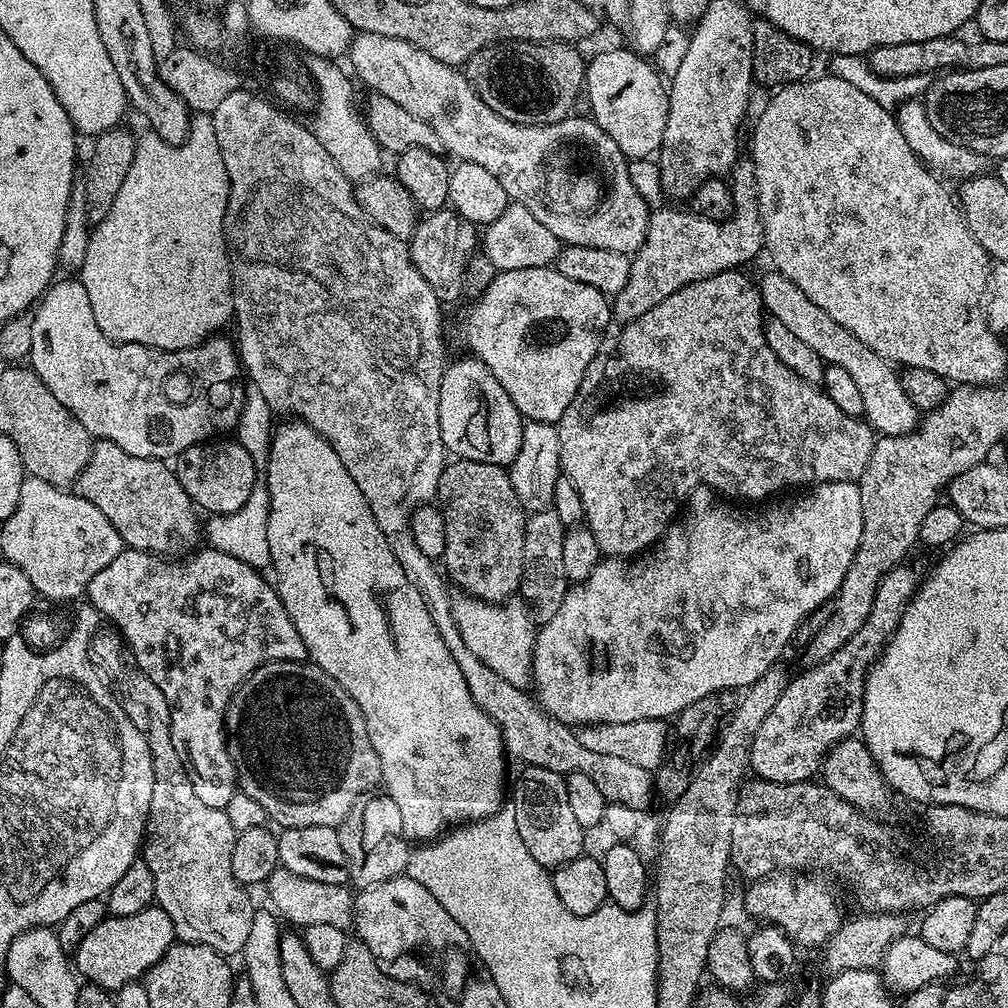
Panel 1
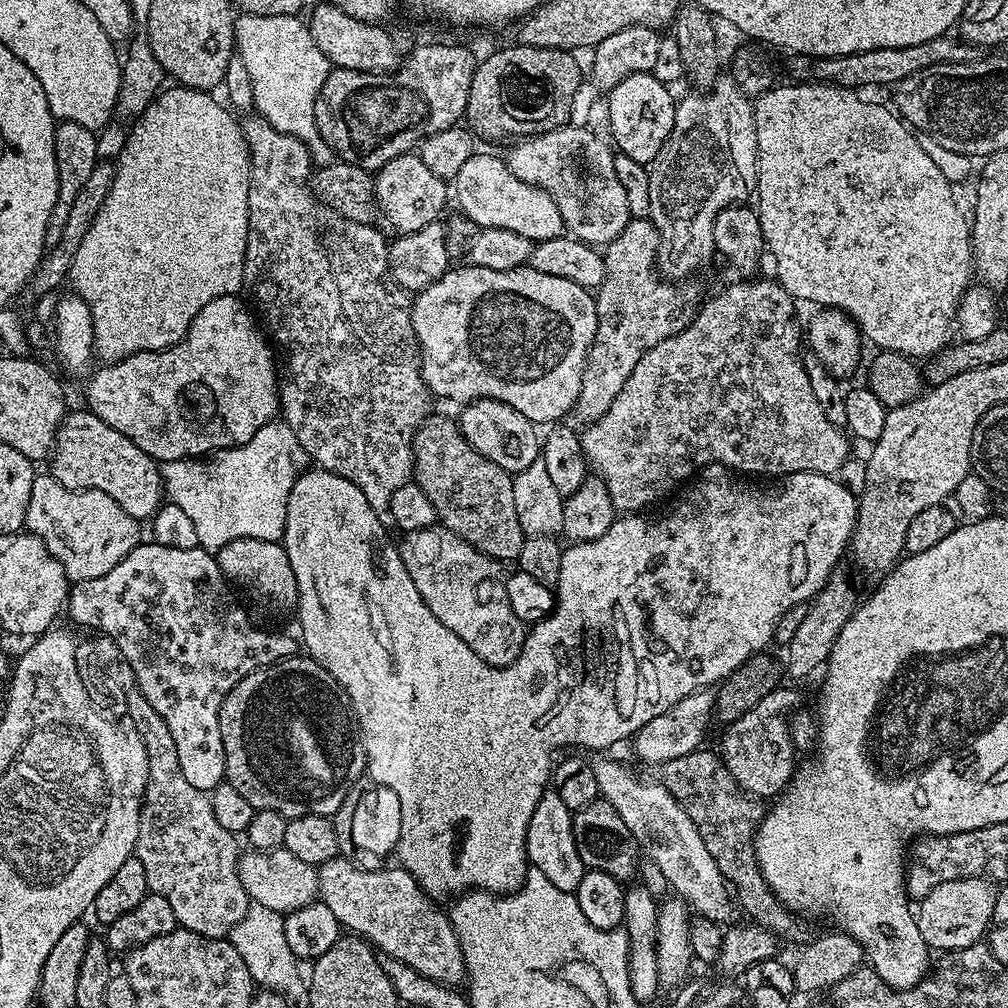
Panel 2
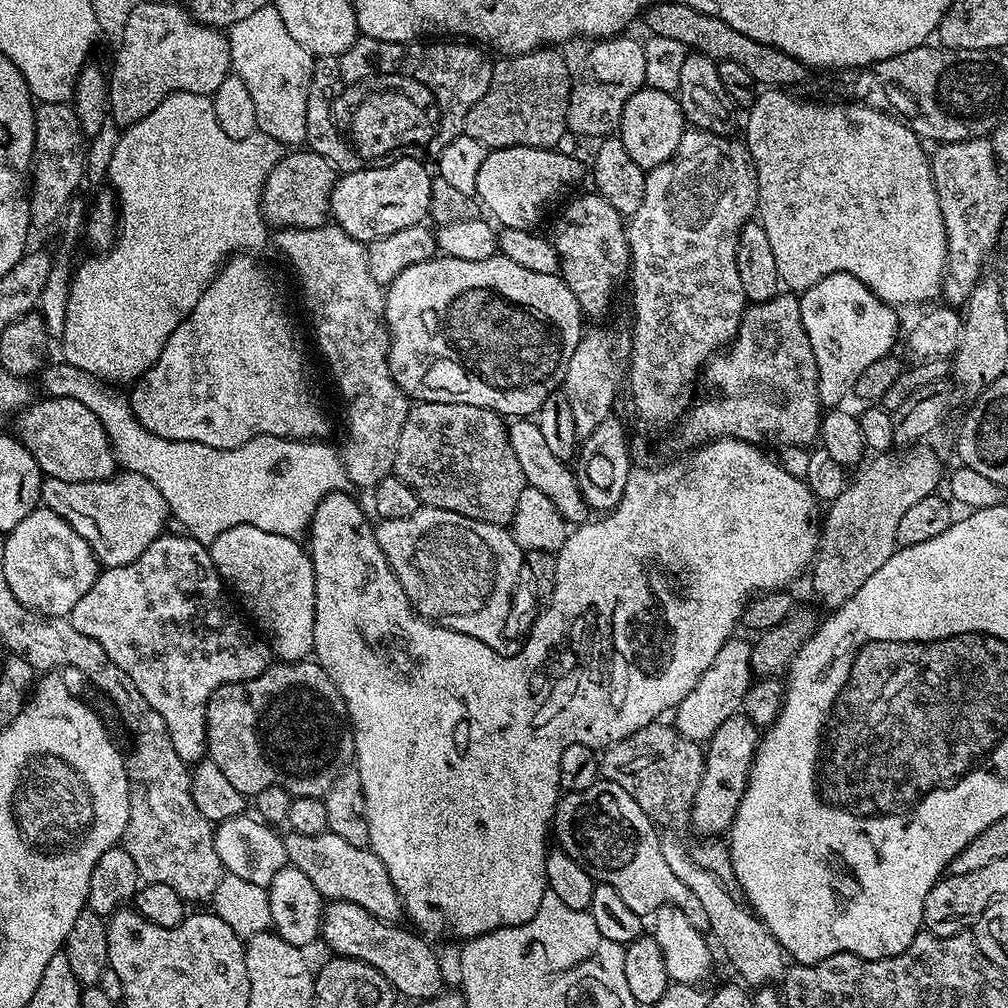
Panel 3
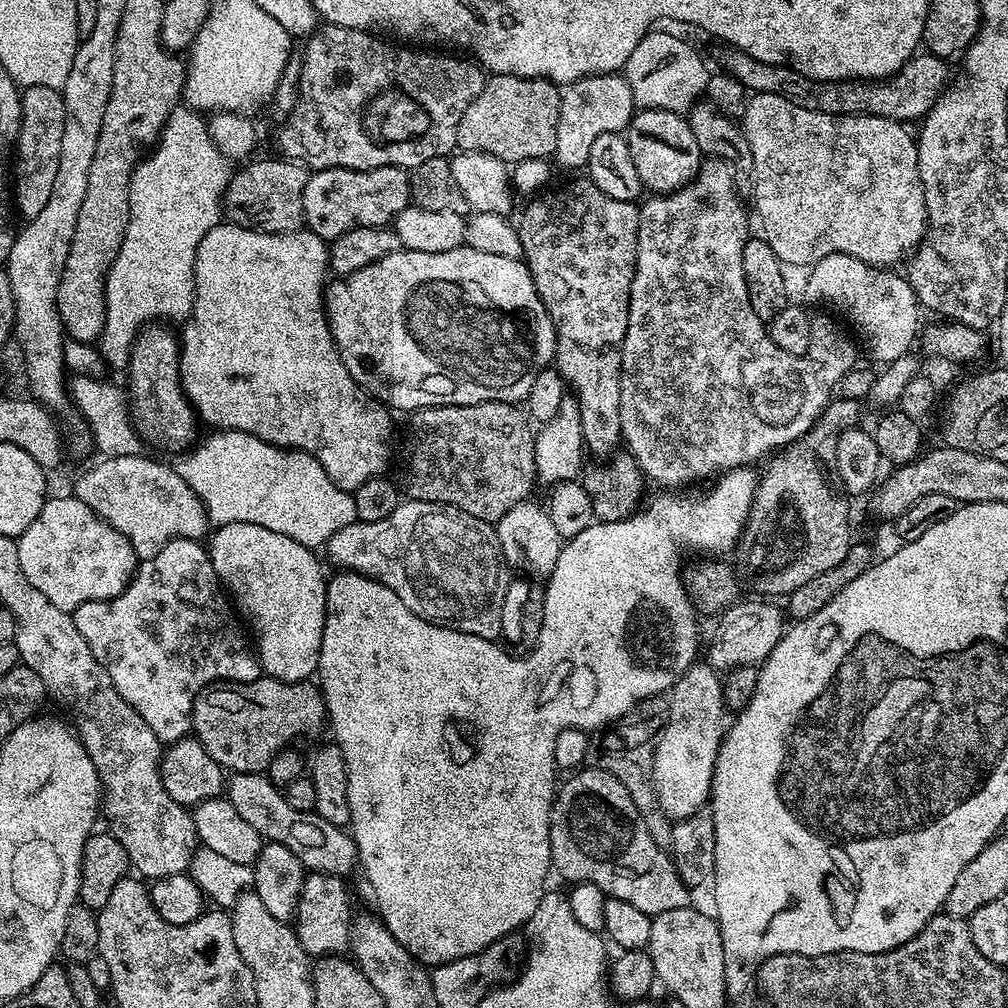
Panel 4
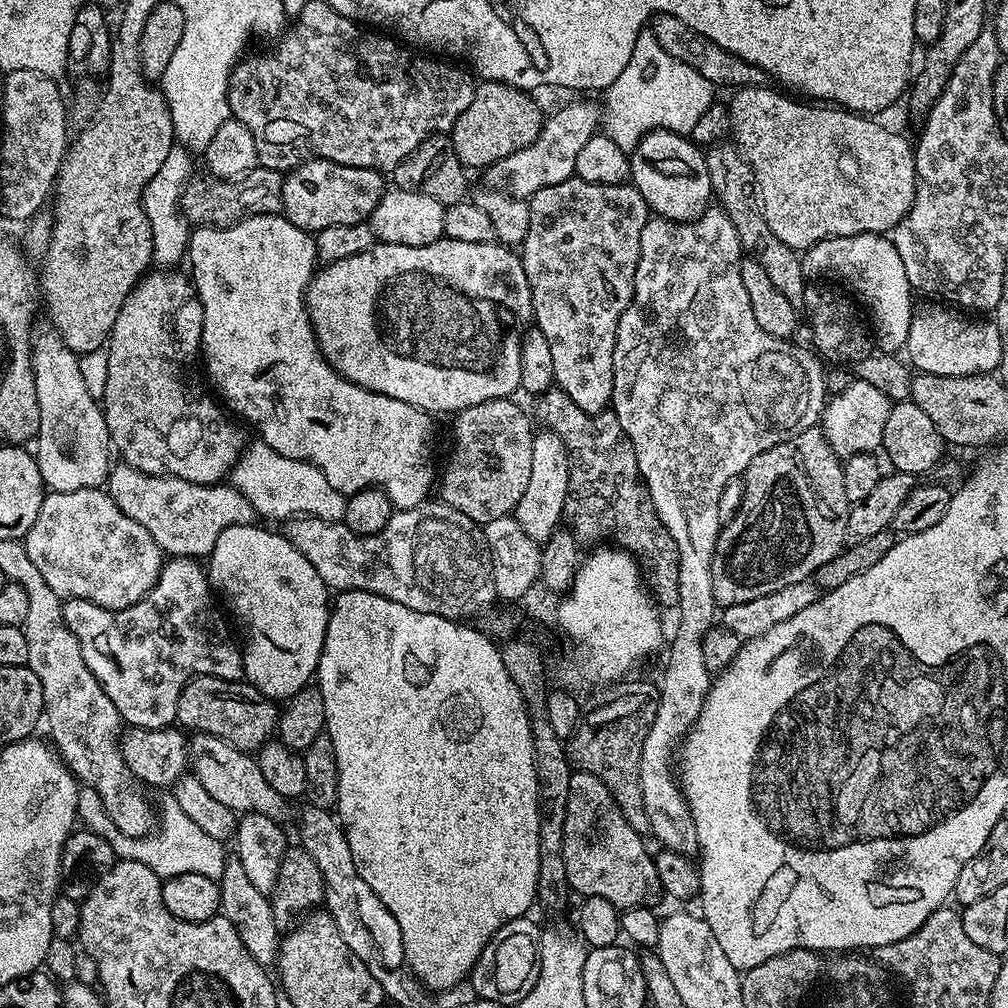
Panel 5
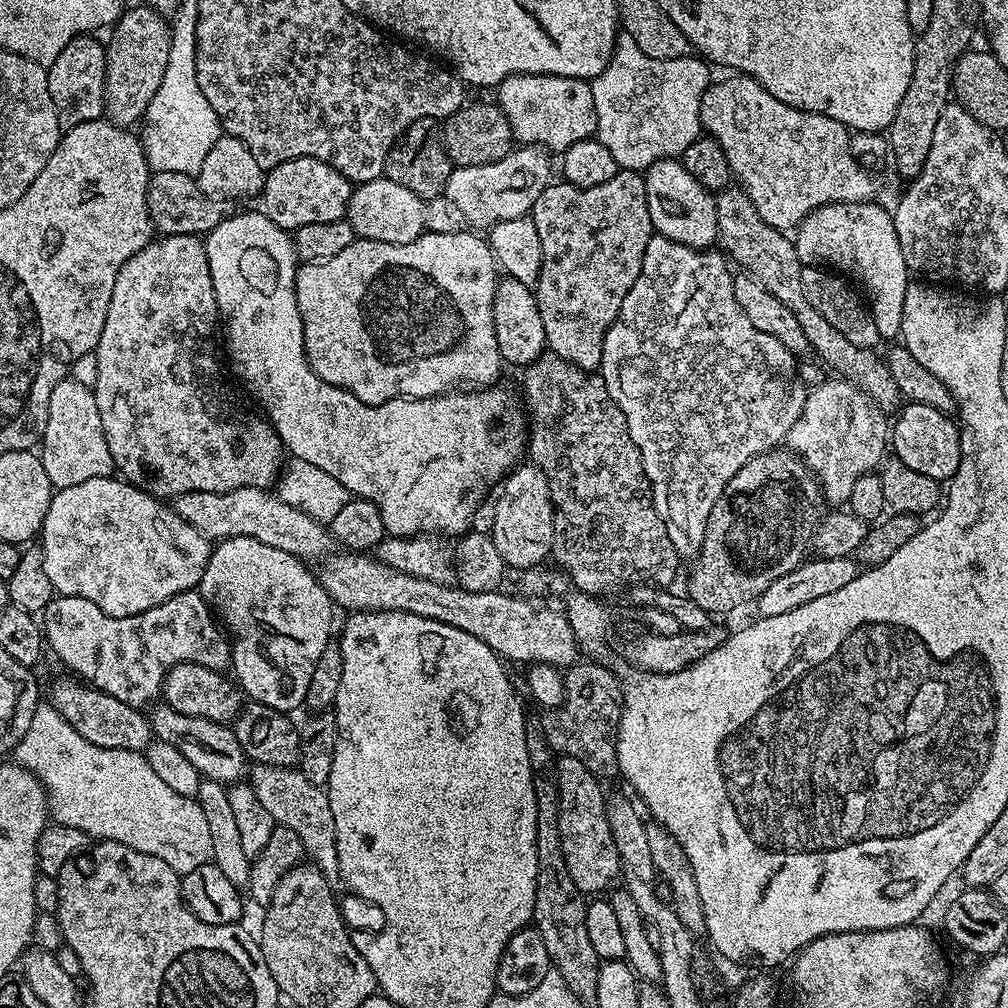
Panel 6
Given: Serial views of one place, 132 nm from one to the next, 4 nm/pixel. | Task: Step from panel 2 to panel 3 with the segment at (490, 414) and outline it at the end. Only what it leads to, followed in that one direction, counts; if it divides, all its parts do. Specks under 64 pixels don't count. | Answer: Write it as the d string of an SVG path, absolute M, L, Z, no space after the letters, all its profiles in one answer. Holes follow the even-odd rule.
M513 419L507 425L506 435L510 450L514 450L514 458L518 458L518 466L522 466L525 485L542 490L542 494L546 494L546 498L554 502L558 514L568 521L569 525L579 526L585 523L589 519L590 509L582 498L582 492L578 490L575 471L565 461L551 453L550 446L546 446L542 430L537 426L535 419Z

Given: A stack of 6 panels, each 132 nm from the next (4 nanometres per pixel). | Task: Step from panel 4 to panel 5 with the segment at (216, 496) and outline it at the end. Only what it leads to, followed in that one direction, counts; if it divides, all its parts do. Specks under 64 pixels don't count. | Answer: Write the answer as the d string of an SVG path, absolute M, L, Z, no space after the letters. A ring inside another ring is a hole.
M249 443L241 452L238 462L232 467L230 484L246 497L257 517L265 516L279 522L287 522L294 516L343 521L346 498L326 482L326 474L322 474L322 470L301 460L286 458L266 443L255 443Z

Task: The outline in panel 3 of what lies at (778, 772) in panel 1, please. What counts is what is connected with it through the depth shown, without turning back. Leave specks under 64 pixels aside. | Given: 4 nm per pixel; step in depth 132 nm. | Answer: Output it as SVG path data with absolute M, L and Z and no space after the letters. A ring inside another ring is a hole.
M738 711L726 718L706 742L702 782L698 782L690 809L690 821L697 837L720 838L731 829L742 794L748 789L748 772L752 768L752 759L756 757L761 735L758 725L743 711Z

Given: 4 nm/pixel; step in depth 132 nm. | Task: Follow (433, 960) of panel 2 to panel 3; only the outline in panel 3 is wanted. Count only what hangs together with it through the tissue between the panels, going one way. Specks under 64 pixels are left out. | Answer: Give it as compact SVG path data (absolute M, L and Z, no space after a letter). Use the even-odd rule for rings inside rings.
M289 831L283 837L288 855L288 864L302 870L310 882L320 891L325 901L345 900L362 906L362 910L370 910L379 920L396 922L400 916L402 898L396 893L396 887L390 882L390 874L386 874L386 866L380 861L372 849L365 846L350 846L346 838L338 838L333 832L323 832L317 836Z

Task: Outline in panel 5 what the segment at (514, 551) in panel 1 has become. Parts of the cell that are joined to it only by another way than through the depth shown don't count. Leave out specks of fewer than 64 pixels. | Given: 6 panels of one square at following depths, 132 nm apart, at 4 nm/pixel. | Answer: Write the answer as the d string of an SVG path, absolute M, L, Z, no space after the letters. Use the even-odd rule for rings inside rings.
M505 398L478 402L478 406L455 413L453 419L456 421L452 424L452 449L438 476L438 496L443 503L454 506L454 510L466 514L466 518L481 526L494 522L494 518L513 515L518 502L522 502L522 494L526 494L526 485L530 483L530 462L534 459L534 420L514 401Z

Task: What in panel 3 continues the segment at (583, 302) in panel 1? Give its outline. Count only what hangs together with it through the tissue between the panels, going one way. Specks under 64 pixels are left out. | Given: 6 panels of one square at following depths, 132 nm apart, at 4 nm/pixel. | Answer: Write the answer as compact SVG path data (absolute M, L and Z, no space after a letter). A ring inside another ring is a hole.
M437 254L426 262L418 262L406 270L402 270L387 285L384 294L384 323L390 337L388 342L388 369L392 381L404 391L404 395L416 402L458 402L470 406L482 406L491 412L499 412L504 418L532 418L539 412L542 402L551 392L557 391L564 383L564 375L570 362L570 354L578 346L582 335L582 313L578 300L564 281L563 276L551 272L538 274L534 270L526 270L526 266L518 266L518 262L510 262L510 258L499 254L481 260L463 260Z

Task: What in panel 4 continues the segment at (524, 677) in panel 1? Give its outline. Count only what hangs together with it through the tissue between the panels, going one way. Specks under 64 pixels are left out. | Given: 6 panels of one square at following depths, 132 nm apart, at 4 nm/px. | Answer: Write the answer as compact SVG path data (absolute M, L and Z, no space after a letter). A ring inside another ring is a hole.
M405 499L382 522L357 520L328 539L328 556L340 570L357 572L382 582L416 616L450 622L459 632L493 642L501 639L502 598L510 569L504 561L495 527L449 504Z

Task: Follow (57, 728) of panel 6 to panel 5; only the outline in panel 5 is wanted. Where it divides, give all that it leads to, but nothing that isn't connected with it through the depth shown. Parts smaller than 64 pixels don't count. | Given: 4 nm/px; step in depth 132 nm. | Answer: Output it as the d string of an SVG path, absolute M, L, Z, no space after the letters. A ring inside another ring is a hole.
M87 786L81 787L76 815L79 823L85 829L106 837L117 857L121 860L137 860L143 864L148 864L162 878L189 872L190 874L202 874L205 878L219 881L226 859L225 845L221 841L210 838L210 834L202 831L182 811L182 806L178 806L175 795L164 794L161 796L164 797L161 798L160 804L158 800L158 827L155 829L154 834L149 836L127 836L117 830L110 817L106 814L98 793Z

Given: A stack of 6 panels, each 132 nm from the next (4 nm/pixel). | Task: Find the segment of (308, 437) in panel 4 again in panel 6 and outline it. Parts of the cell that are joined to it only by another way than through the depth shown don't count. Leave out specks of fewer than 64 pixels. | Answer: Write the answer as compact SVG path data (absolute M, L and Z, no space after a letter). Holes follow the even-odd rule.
M263 211L240 212L237 216L225 215L223 222L214 226L203 237L206 258L210 264L210 282L214 282L214 298L216 299L216 311L219 323L224 328L224 336L228 339L228 356L232 359L232 368L236 371L236 376L252 391L252 396L261 404L263 415L266 417L273 430L278 434L281 444L284 445L289 457L310 462L318 466L318 470L326 470L326 474L338 478L342 486L353 497L361 500L373 500L382 514L384 530L388 536L418 536L421 534L443 534L452 538L455 532L467 533L473 527L472 519L476 516L476 511L480 508L480 503L484 500L488 488L495 489L503 481L504 477L517 467L522 456L522 449L526 440L522 433L526 428L526 420L508 405L508 396L497 386L489 387L487 390L453 390L445 392L443 396L431 396L421 400L409 400L401 398L399 400L387 400L381 404L367 404L354 394L342 390L338 386L330 386L322 378L314 374L314 370L309 366L304 349L304 327L300 311L296 305L296 270L298 261L296 258L296 245L289 229L279 228L270 218L265 216Z

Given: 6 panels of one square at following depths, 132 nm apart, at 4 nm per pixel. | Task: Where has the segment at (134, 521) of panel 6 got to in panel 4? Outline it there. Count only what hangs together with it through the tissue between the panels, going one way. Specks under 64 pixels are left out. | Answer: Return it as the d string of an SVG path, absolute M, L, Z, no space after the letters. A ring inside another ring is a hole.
M74 494L45 499L38 518L26 526L16 545L22 574L30 586L42 590L54 606L69 614L87 600L113 600L138 567L138 557L128 539Z

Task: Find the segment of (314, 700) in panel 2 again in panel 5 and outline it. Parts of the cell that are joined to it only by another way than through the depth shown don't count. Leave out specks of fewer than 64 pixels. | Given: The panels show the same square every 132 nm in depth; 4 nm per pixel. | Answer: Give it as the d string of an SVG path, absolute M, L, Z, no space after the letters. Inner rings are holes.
M196 676L178 698L176 724L189 733L205 732L230 742L230 746L238 750L256 754L277 731L278 704L269 696L262 695L253 684L223 680L221 676Z

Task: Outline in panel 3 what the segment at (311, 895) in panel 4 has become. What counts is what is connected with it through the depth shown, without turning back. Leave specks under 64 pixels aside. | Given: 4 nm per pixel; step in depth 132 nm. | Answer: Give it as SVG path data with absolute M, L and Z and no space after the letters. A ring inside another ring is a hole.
M345 900L325 903L320 916L320 936L335 955L349 956L374 966L388 979L393 992L401 997L409 996L412 1002L433 999L446 988L439 958L422 937L396 927L400 926L379 920L370 910L362 910L362 906Z

